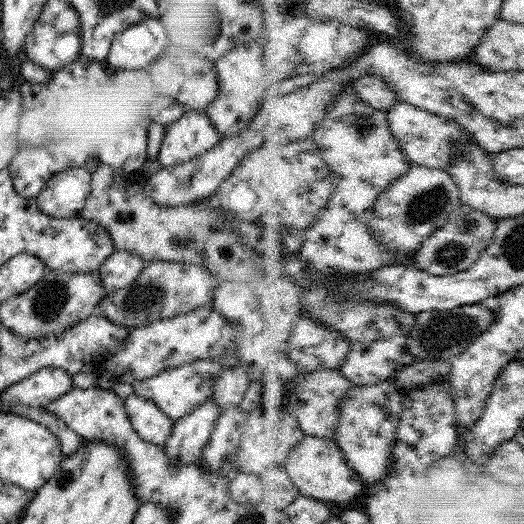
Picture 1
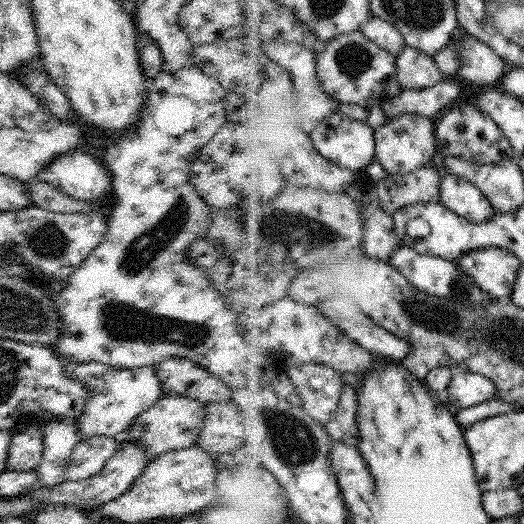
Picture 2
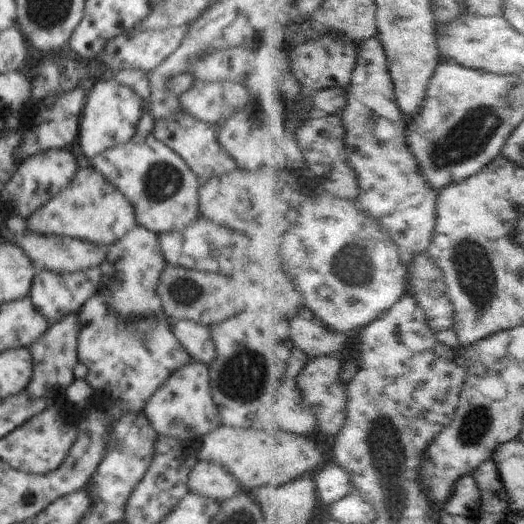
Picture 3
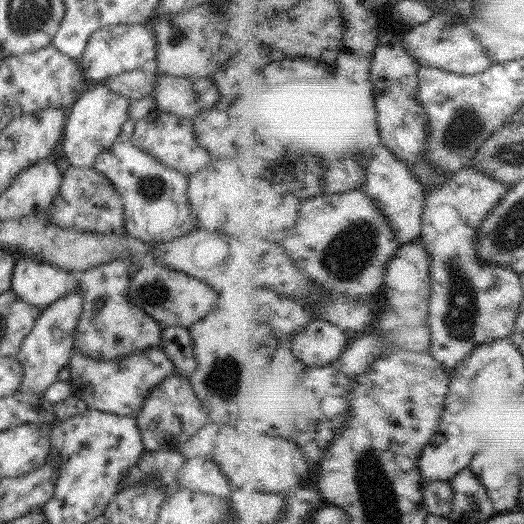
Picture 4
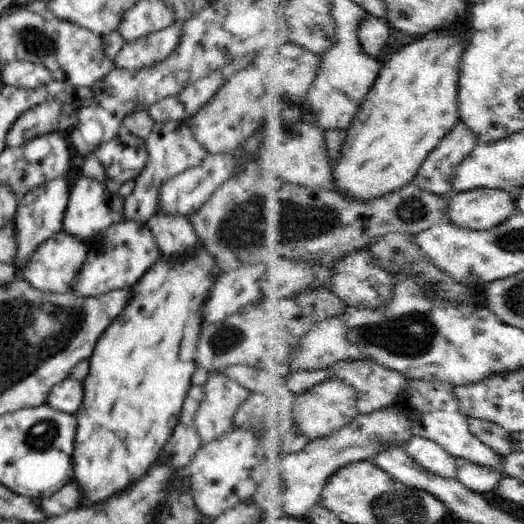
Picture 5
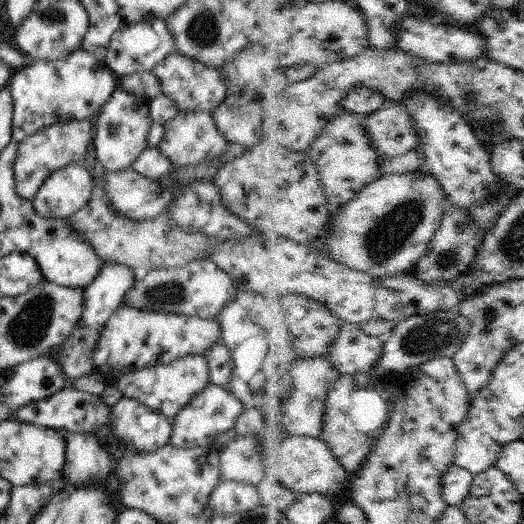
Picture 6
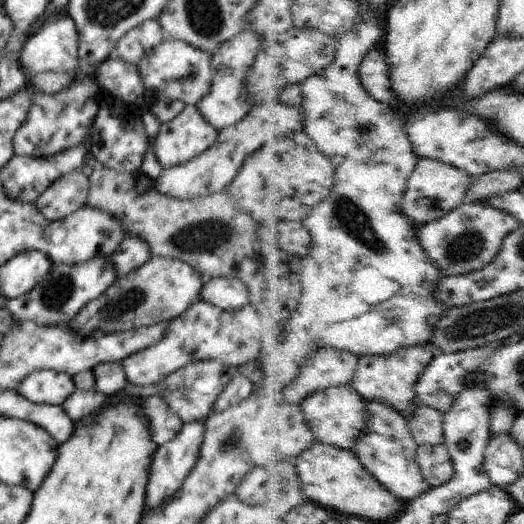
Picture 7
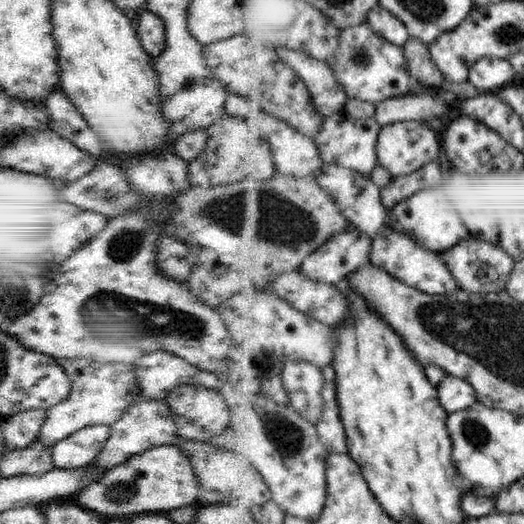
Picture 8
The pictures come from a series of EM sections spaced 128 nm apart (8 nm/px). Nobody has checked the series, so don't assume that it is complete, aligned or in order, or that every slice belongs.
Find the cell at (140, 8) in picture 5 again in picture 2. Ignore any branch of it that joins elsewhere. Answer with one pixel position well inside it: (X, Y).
(386, 37)

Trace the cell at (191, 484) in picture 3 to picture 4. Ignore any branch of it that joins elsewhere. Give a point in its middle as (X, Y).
(203, 475)

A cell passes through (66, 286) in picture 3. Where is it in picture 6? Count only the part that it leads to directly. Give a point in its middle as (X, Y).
(64, 257)

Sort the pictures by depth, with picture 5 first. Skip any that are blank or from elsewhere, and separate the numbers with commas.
5, 8, 2, 7, 1, 6, 4, 3

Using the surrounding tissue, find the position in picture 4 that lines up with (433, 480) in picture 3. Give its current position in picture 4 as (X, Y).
(409, 484)

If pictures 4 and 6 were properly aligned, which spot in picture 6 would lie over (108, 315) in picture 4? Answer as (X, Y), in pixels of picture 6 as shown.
(131, 313)

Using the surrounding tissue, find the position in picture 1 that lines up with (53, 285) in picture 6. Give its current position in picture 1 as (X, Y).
(53, 285)

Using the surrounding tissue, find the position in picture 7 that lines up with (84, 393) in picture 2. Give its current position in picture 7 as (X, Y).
(439, 393)

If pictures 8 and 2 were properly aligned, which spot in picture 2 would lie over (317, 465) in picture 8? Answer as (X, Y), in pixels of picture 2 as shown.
(326, 469)

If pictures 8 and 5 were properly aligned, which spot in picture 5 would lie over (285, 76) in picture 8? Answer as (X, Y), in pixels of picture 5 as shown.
(241, 82)

